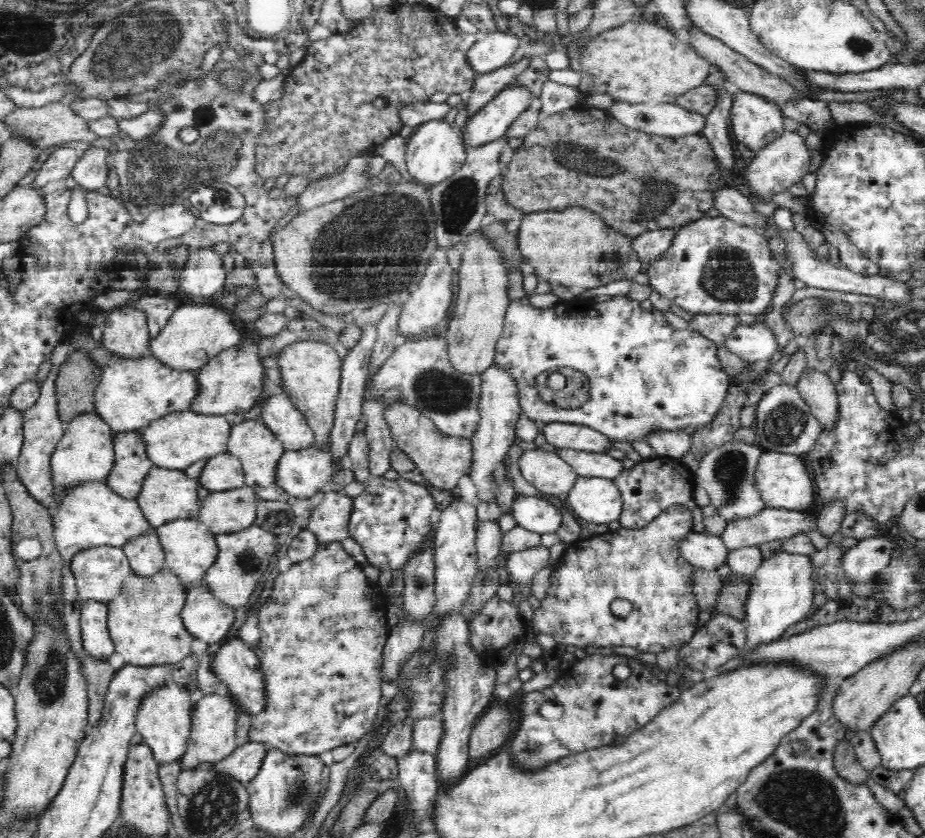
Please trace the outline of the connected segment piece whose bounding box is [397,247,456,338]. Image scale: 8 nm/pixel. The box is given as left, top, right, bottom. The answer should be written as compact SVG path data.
M439 247L434 251L433 258L428 262L422 279L417 284L417 289L410 292L408 300L401 307L398 322L398 335L402 338L421 335L423 332L430 332L435 328L442 327L445 320L450 316L450 304L454 298L452 292L452 278L456 273L450 267L446 249Z

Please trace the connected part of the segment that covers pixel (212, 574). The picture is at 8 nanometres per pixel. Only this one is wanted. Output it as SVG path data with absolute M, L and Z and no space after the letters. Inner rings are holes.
M256 524L233 533L217 534L215 541L218 545L218 556L200 584L206 586L219 601L233 609L248 604L260 578L271 570L270 560L275 556L276 537Z

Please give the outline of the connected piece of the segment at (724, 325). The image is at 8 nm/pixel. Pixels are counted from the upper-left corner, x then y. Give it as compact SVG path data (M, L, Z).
M724 313L693 314L690 322L690 330L698 332L701 336L722 346L724 340L734 332L738 325L738 319Z

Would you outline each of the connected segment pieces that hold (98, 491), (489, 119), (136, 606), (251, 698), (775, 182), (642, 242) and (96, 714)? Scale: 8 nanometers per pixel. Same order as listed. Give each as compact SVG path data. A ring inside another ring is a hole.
M82 483L78 487L60 490L54 497L53 538L68 570L76 553L104 545L124 548L124 544L130 542L130 538L142 534L151 526L137 499L122 498L110 490L106 483Z
M516 82L468 118L462 131L463 142L470 148L504 137L516 117L527 109L533 94Z
M167 568L148 578L135 573L125 578L121 593L107 602L109 633L114 650L122 656L125 665L172 665L191 654L195 637L186 630L181 617L186 599L181 579Z
M229 638L221 643L210 665L216 678L228 687L229 695L236 702L240 711L258 714L268 704L266 696L266 680L262 675L259 656L255 649L241 639Z
M786 131L780 138L774 139L774 142L768 146L762 147L762 150L756 152L751 160L744 180L746 186L750 188L751 198L770 200L772 196L788 191L790 186L800 182L804 175L809 172L811 151L806 147L805 138L796 132Z
M679 228L650 230L633 238L634 252L642 264L649 266L672 246Z
M86 656L83 660L83 672L89 695L89 728L98 724L102 718L107 691L115 671L116 668L110 665L108 659L102 660Z

